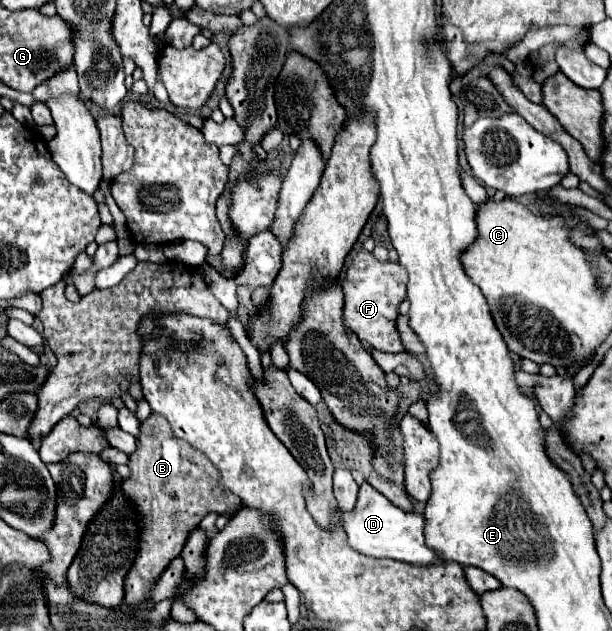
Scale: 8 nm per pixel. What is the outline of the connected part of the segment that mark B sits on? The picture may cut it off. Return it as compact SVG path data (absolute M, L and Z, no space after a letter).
M152 412L140 424L136 440L136 452L128 456L130 476L120 482L120 490L134 504L140 518L136 560L124 578L124 602L128 606L136 606L152 598L152 586L168 564L180 556L190 532L198 528L206 514L216 512L230 516L234 508L240 508L238 496L220 484L218 468L206 454L178 440L162 414Z

